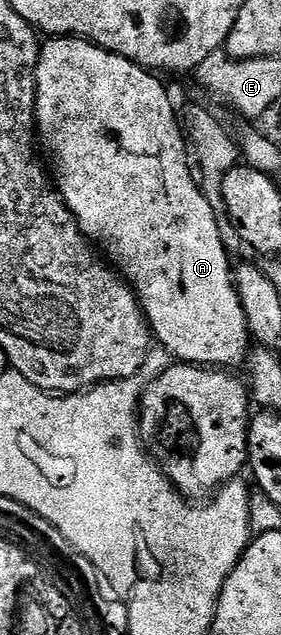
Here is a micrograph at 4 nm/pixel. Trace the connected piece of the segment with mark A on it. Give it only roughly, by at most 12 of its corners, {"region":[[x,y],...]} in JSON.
{"region":[[85,38],[36,65],[36,129],[155,341],[249,360],[167,88]]}

